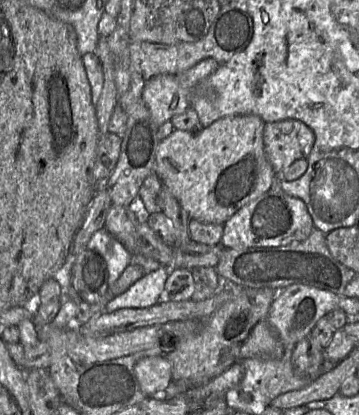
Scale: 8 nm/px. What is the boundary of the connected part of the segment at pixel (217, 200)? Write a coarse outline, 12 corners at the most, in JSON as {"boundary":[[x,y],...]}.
{"boundary":[[258,116],[174,129],[154,173],[224,224],[277,181]]}

